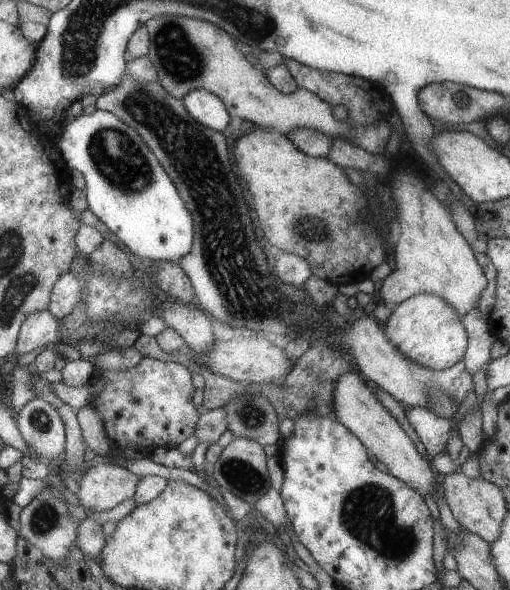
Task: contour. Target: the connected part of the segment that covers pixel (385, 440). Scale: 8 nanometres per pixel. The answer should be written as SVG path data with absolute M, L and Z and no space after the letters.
M355 369L337 377L332 389L332 405L334 405L334 419L349 430L362 446L370 451L371 456L388 469L386 473L390 473L410 489L418 491L422 497L428 495L432 497L436 493L436 481L434 481L434 473L430 471L430 465L418 455L408 435L390 417L390 413L378 403L378 399L370 393L364 381L356 375Z

